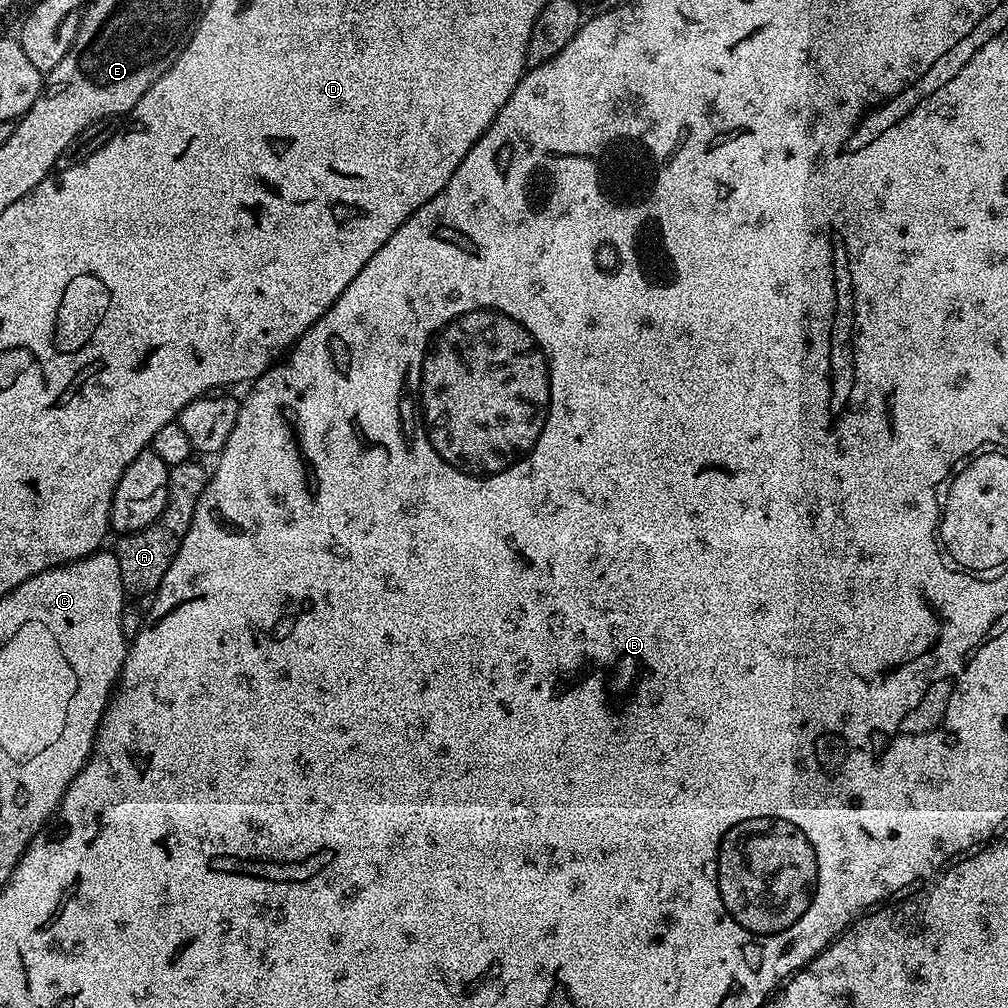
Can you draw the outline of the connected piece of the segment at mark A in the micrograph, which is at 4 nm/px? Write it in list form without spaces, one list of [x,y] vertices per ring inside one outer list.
[[[190,459],[184,464],[171,465],[168,474],[168,505],[162,510],[160,517],[141,532],[129,532],[117,539],[120,541],[114,545],[114,551],[122,570],[125,593],[132,595],[133,592],[136,596],[146,595],[145,597],[155,593],[166,570],[170,570],[170,562],[174,562],[174,554],[178,554],[182,538],[186,538],[186,530],[190,530],[198,498],[202,498],[202,490],[206,490],[208,485],[209,469],[196,463],[195,459]]]

